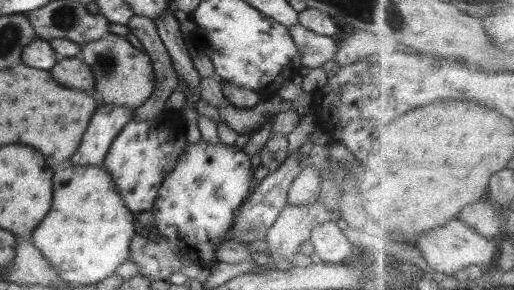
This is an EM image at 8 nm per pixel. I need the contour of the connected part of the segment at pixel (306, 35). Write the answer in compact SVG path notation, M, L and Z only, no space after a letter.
M300 23L289 26L288 30L300 52L301 66L306 68L322 66L338 51L339 43L336 43L332 37L320 36Z

